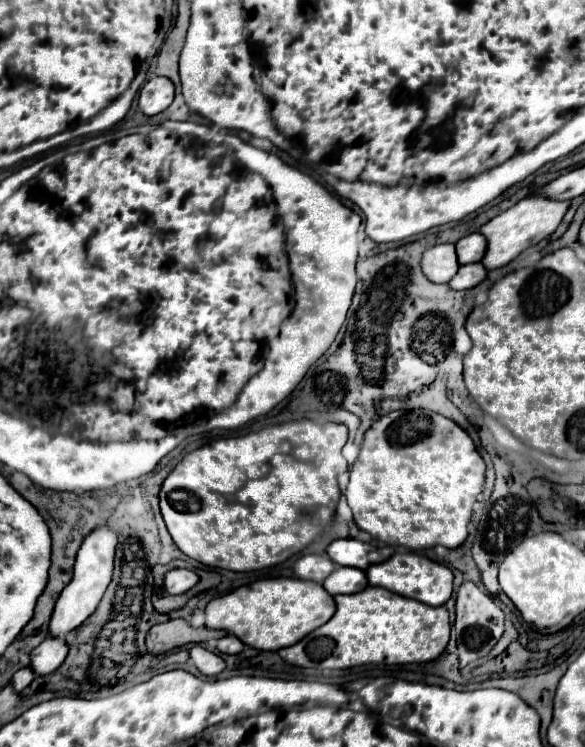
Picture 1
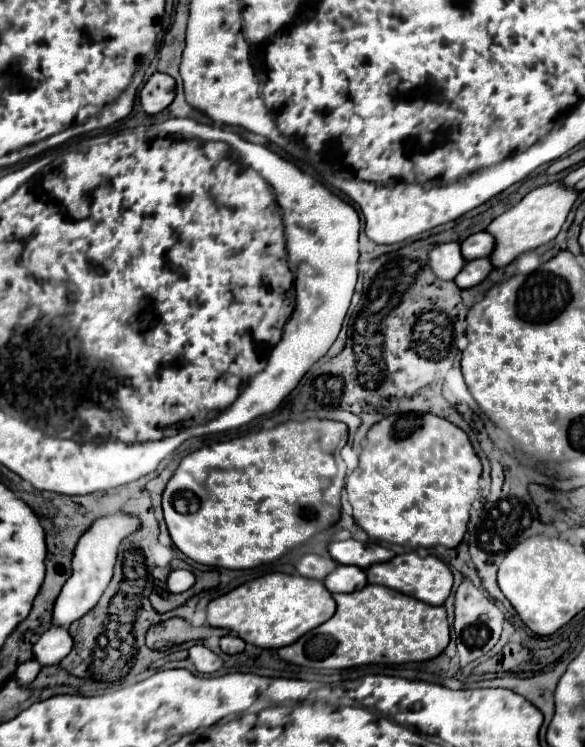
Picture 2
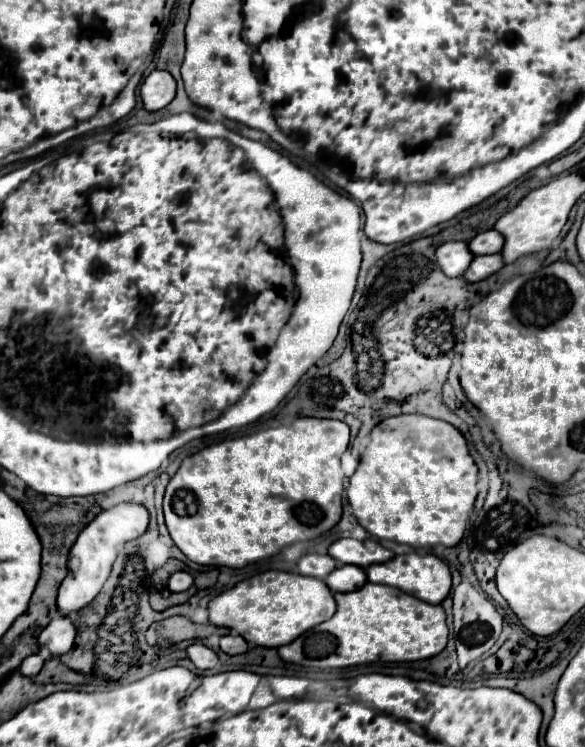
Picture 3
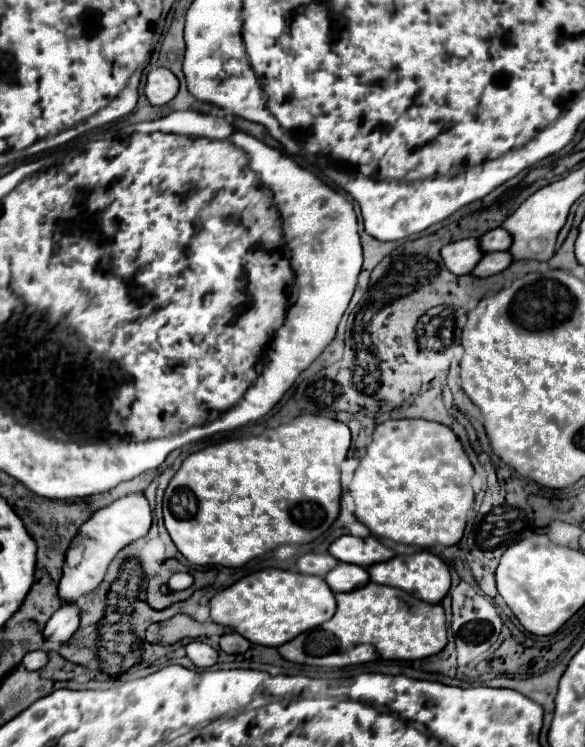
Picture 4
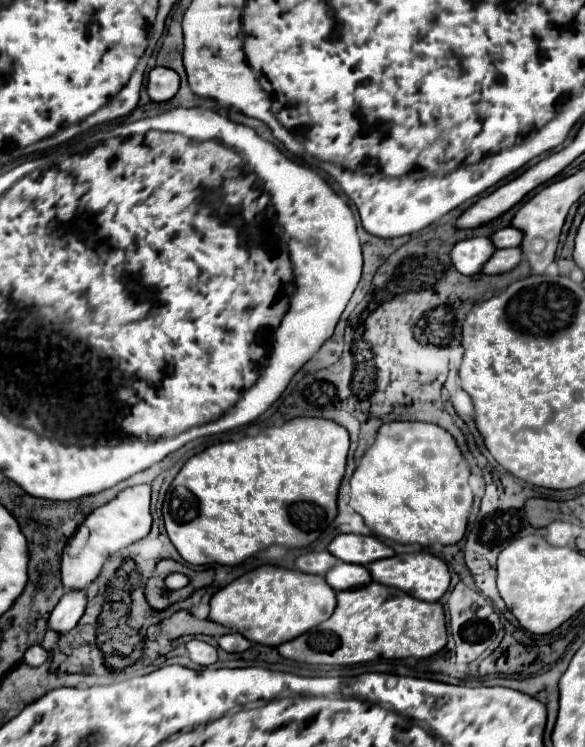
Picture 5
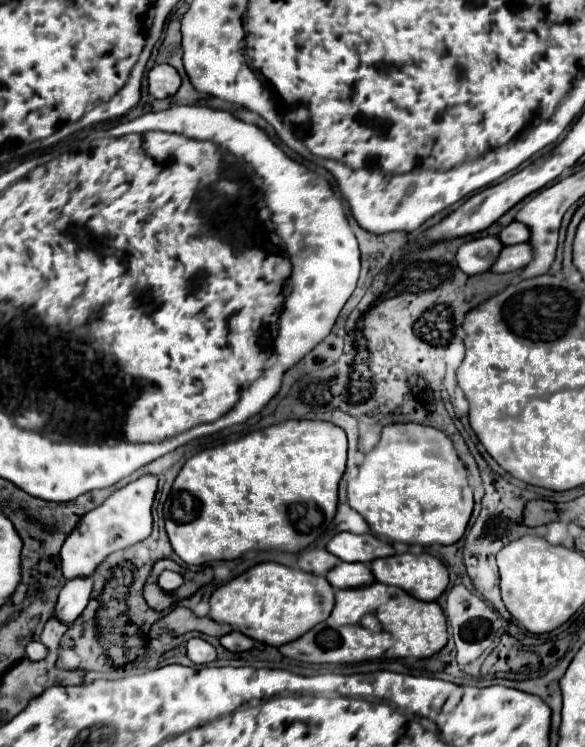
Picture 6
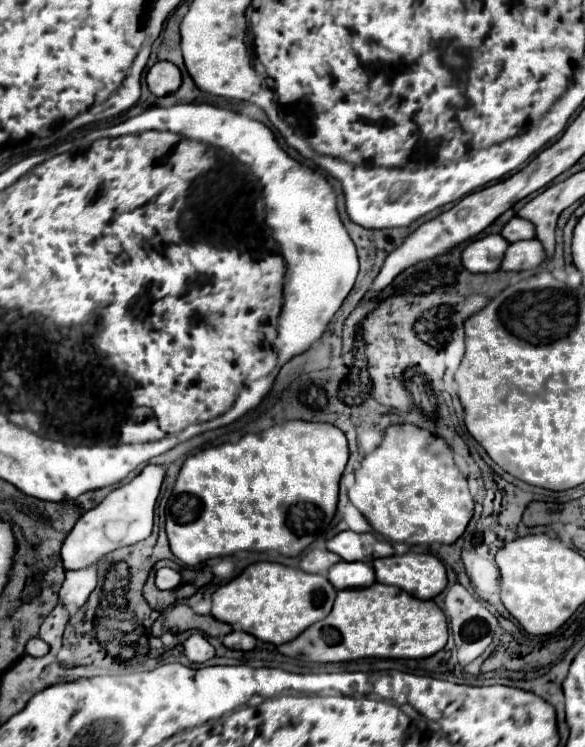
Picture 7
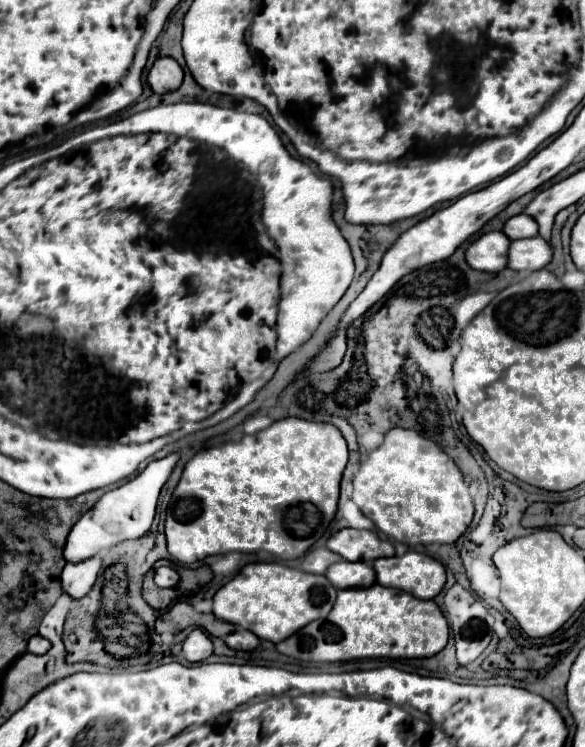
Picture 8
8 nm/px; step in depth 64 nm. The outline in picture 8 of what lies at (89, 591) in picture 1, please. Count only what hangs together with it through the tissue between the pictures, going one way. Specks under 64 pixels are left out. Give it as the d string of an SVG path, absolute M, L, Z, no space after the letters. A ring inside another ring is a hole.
M170 454L162 460L154 460L136 478L106 492L90 508L90 512L86 512L70 530L68 540L66 540L66 548L64 548L66 562L78 564L78 562L84 562L84 560L100 554L104 548L110 548L110 546L120 544L124 540L136 540L136 538L146 536L150 532L150 526L152 526L152 520L156 514L156 502L160 496L160 488L168 480L178 458L180 458L180 454Z

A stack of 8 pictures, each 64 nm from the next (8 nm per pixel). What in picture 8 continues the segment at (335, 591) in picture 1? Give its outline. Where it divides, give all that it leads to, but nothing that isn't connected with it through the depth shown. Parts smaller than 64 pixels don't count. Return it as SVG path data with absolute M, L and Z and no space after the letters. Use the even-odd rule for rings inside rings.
M338 562L326 572L330 584L338 590L342 588L368 588L376 582L376 572L368 562Z

